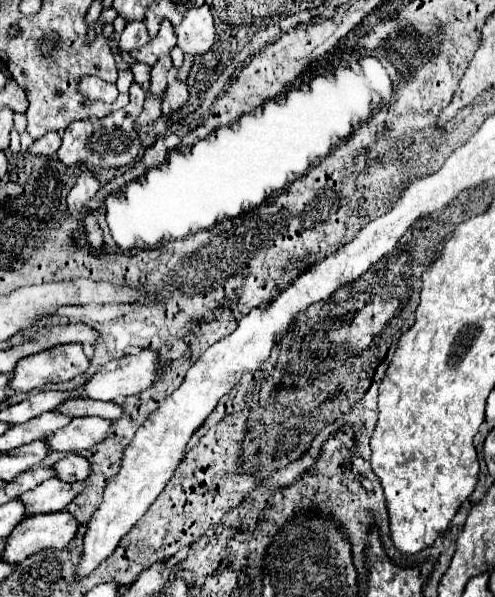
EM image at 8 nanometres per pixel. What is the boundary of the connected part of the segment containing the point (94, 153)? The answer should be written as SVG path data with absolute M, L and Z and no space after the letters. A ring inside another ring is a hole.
M132 82L130 86L130 104L124 106L118 112L108 114L106 118L88 118L88 120L76 120L72 122L64 134L62 134L62 144L58 148L58 158L62 164L72 166L76 162L82 162L90 168L120 168L136 162L142 154L142 144L138 140L138 134L134 130L134 122L138 114L142 112L146 92L140 88L140 84Z

